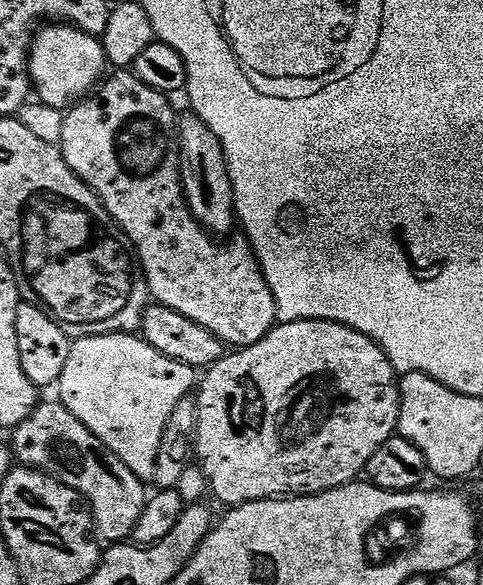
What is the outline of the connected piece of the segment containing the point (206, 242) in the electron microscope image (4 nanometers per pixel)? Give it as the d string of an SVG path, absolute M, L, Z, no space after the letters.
M117 71L114 73L117 74L109 82L106 80L96 92L86 96L84 100L72 106L64 114L64 117L66 117L65 122L61 125L59 148L65 157L67 167L71 167L71 171L80 181L87 183L93 188L93 192L101 198L101 204L104 205L105 210L110 213L114 221L120 225L126 237L129 238L135 250L135 256L140 264L141 272L144 273L145 281L149 284L149 292L152 300L156 304L166 305L171 311L179 311L179 315L187 315L187 319L199 323L199 327L207 327L207 331L215 334L220 341L224 341L226 346L244 347L259 343L259 339L263 339L269 334L273 330L273 326L278 324L278 320L277 304L273 298L273 292L267 283L264 273L261 272L261 264L257 261L257 254L254 253L253 246L241 235L237 235L238 237L234 236L232 238L234 241L230 245L217 246L213 242L216 240L201 228L201 224L195 220L193 212L189 210L189 204L185 202L185 193L181 190L181 159L179 156L179 142L177 140L179 118L173 114L173 109L169 106L170 98L166 94L147 87L147 83L143 83L131 71Z

